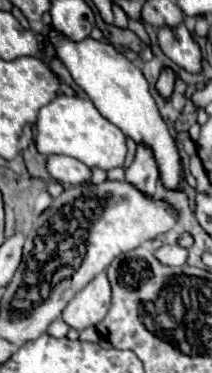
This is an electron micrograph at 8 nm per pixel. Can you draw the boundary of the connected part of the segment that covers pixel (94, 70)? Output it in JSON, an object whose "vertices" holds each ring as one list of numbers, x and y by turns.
{"vertices":[[50,30,50,40,56,46,58,58,70,70,74,82,88,94,98,112,108,118,114,126,118,126,126,136,134,138,136,144,148,144,154,150,154,158,158,162,158,170,162,172,162,180,168,188,176,188,182,182,182,166,176,144,162,120,156,100,150,94,150,86,142,72,134,68,112,44,98,42,92,38,84,38,82,42,70,42,68,38]]}

